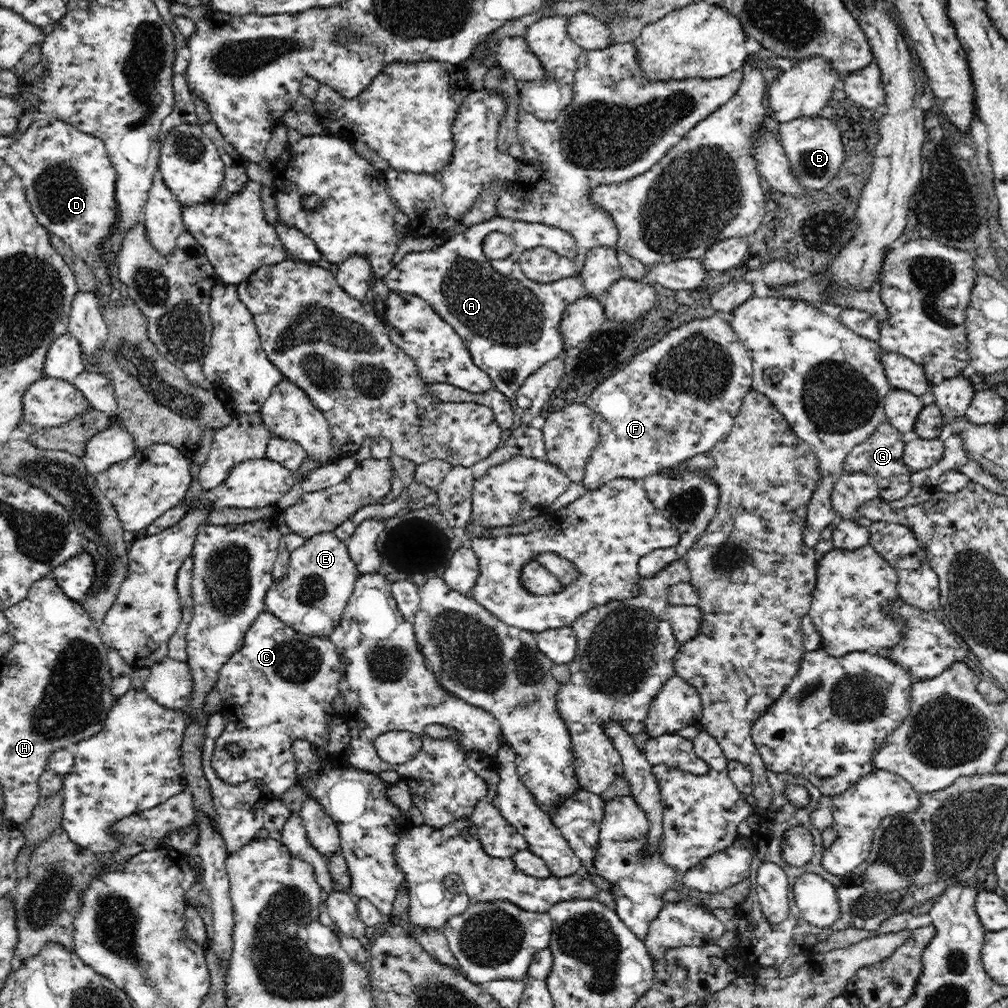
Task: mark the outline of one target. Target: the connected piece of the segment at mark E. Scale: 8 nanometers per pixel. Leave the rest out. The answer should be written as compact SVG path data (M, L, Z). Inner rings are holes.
M333 532L315 534L291 552L287 573L268 589L266 610L302 634L329 637L340 624L359 576L345 541L341 541Z

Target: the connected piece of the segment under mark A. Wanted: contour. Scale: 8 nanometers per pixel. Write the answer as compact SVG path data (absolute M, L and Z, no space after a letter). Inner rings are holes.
M496 216L490 221L479 222L478 225L468 227L466 232L452 236L438 248L407 253L382 278L390 291L408 291L412 294L422 295L432 308L435 308L444 320L451 323L459 335L465 339L475 365L491 378L495 389L506 396L515 398L516 392L523 382L543 364L546 364L546 361L563 357L566 345L564 345L564 338L560 331L560 326L562 326L560 322L562 322L567 307L576 302L581 294L584 294L581 276L540 283L534 282L523 273L518 259L525 250L537 246L548 247L554 252L572 259L577 255L576 240L568 232L560 230L556 226L527 223ZM492 232L508 234L514 239L517 247L506 260L488 259L482 251L485 237Z

